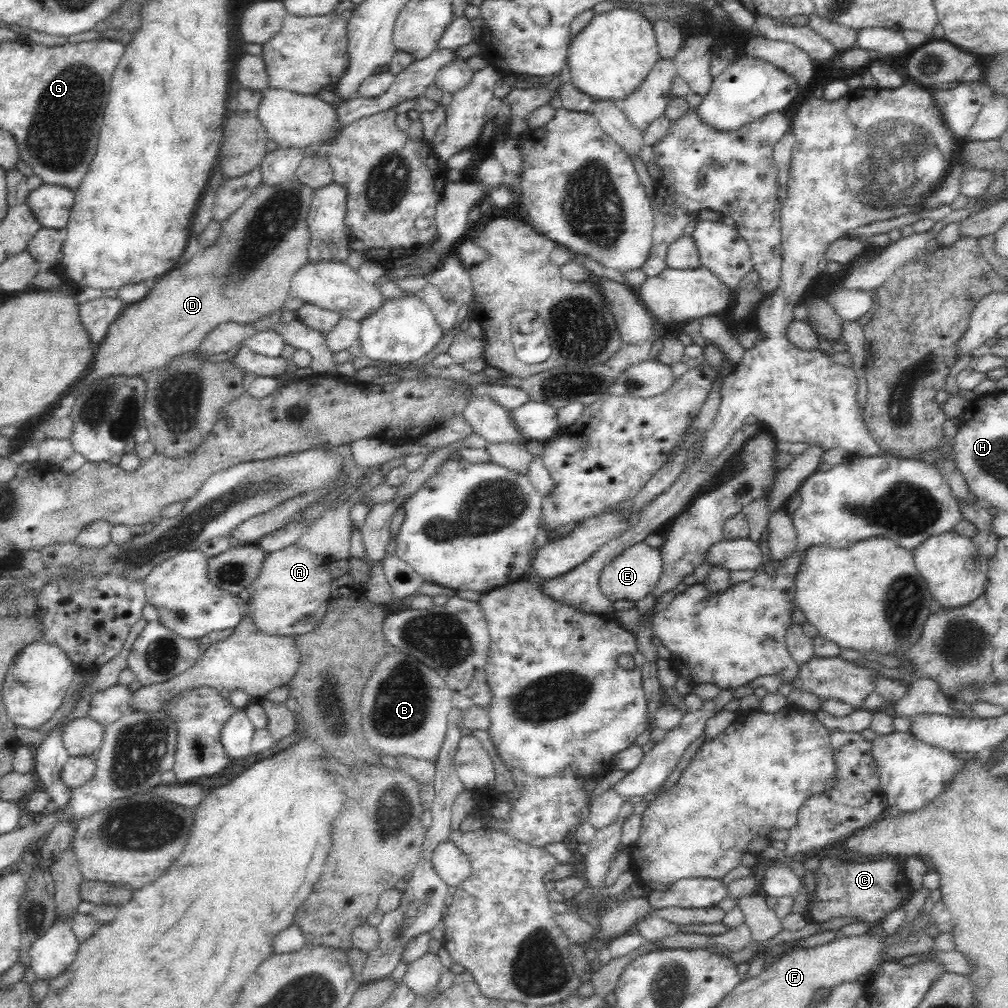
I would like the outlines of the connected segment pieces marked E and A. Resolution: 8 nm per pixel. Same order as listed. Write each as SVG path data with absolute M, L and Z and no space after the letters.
M644 541L632 544L616 555L608 566L602 569L599 585L604 596L610 600L638 600L648 595L659 581L663 571L661 550L648 546Z
M294 543L266 553L256 580L248 587L248 616L266 634L296 636L312 632L321 622L333 599L329 559Z

